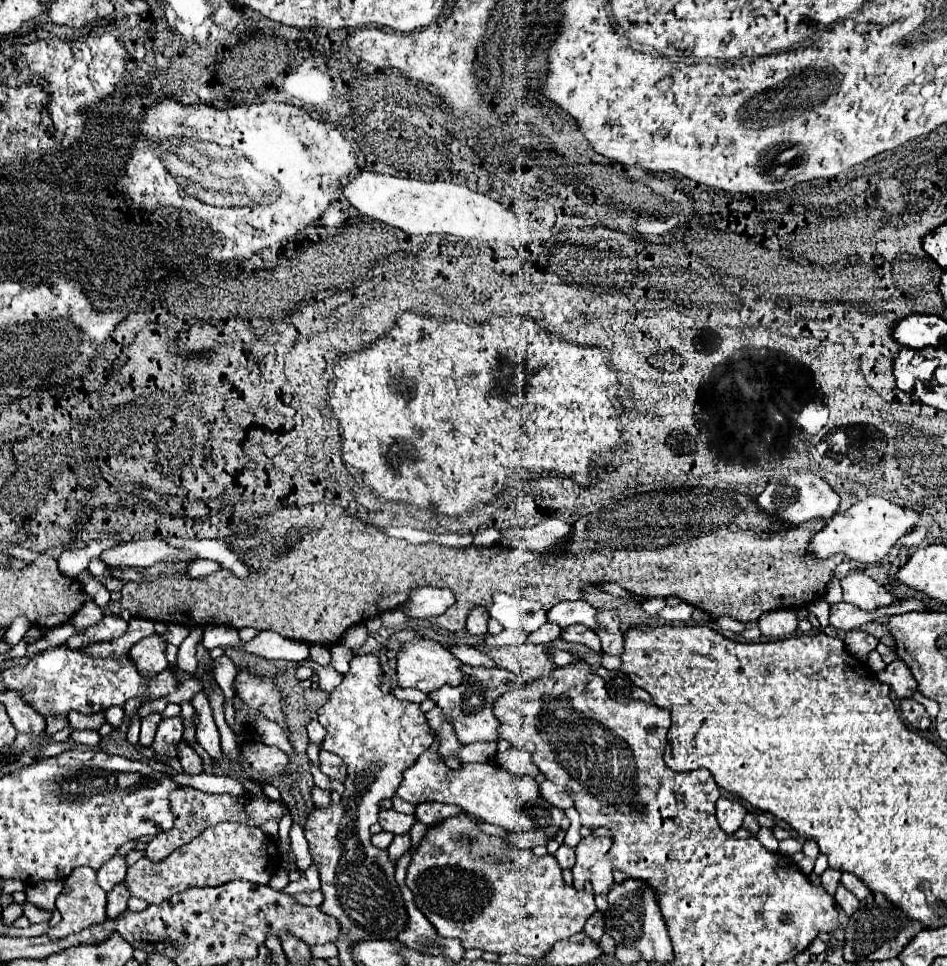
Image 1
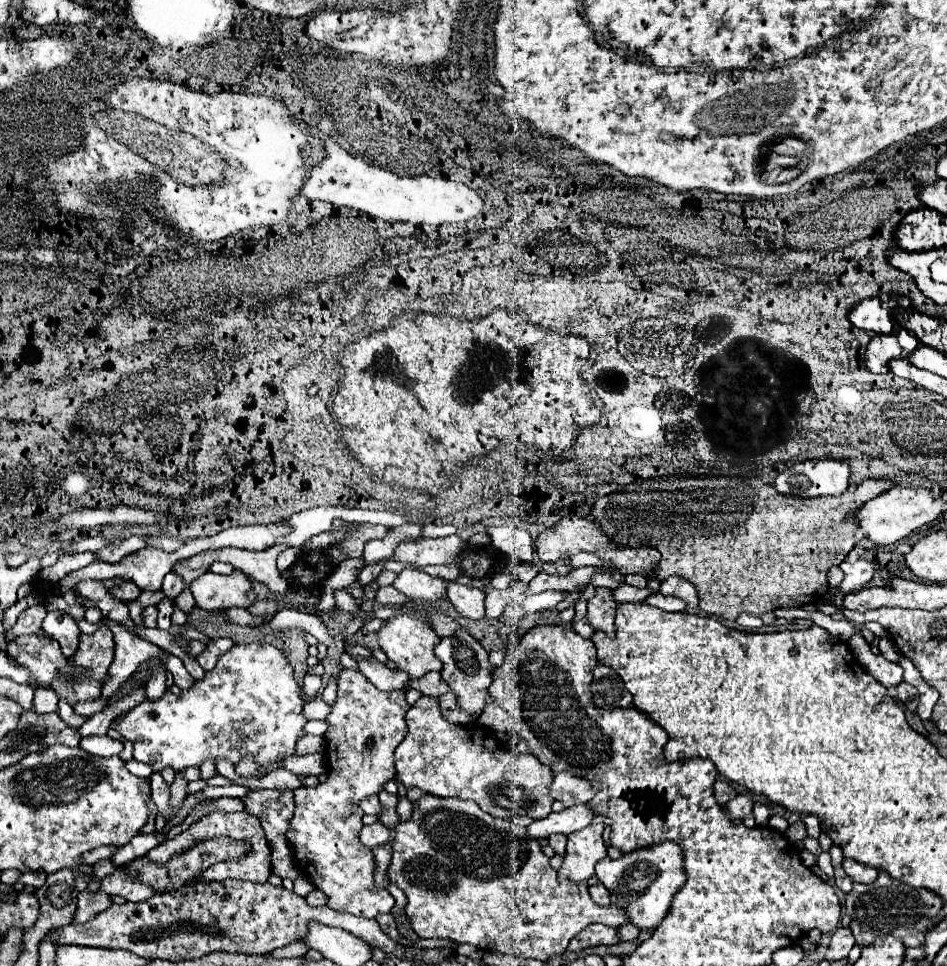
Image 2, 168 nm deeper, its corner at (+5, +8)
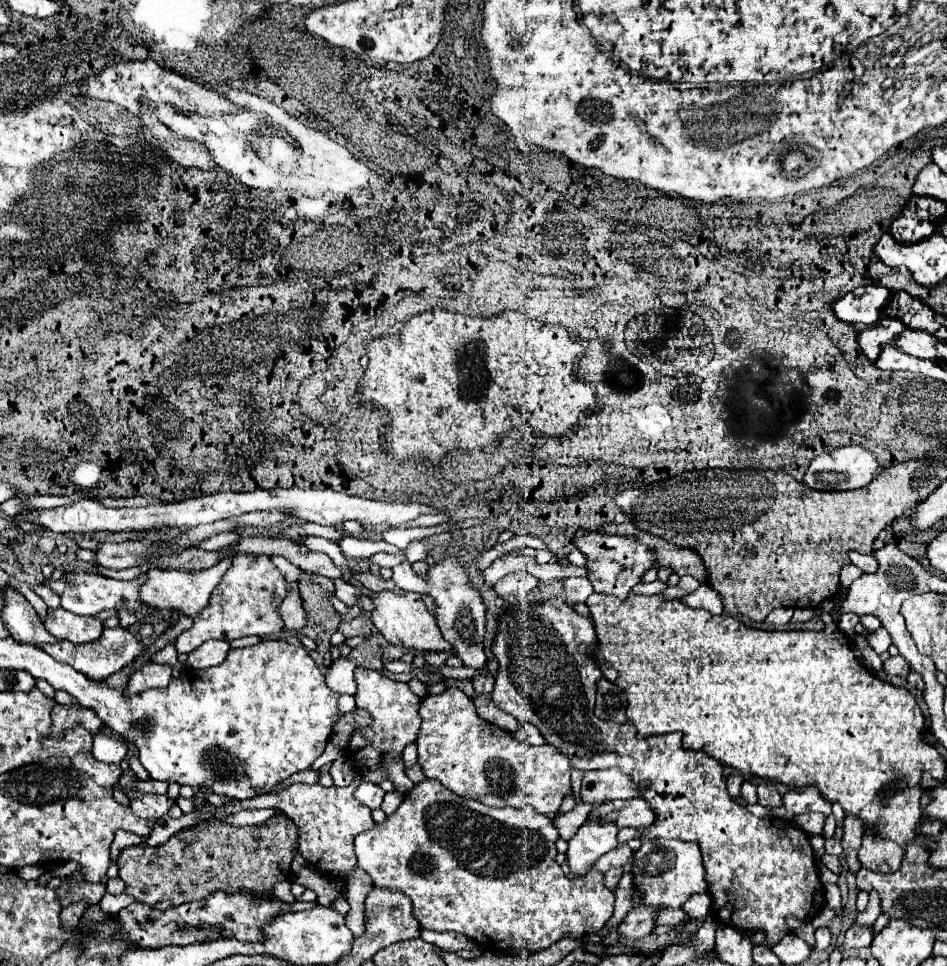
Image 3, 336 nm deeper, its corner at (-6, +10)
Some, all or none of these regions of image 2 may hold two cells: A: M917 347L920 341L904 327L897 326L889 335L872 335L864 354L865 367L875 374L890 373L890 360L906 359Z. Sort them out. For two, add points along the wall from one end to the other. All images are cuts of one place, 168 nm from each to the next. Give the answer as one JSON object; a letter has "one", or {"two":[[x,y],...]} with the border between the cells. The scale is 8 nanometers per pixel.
{"A":"one"}

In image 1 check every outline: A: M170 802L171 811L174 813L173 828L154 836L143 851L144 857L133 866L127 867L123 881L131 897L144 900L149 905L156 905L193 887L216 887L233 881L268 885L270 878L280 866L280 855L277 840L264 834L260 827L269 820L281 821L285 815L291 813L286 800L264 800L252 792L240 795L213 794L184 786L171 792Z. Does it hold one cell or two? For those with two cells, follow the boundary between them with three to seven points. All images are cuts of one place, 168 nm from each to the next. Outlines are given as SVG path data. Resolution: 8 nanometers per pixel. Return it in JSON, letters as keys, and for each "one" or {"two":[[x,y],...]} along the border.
{"A":{"two":[[259,827],[221,821],[209,825],[160,861],[143,858]]}}

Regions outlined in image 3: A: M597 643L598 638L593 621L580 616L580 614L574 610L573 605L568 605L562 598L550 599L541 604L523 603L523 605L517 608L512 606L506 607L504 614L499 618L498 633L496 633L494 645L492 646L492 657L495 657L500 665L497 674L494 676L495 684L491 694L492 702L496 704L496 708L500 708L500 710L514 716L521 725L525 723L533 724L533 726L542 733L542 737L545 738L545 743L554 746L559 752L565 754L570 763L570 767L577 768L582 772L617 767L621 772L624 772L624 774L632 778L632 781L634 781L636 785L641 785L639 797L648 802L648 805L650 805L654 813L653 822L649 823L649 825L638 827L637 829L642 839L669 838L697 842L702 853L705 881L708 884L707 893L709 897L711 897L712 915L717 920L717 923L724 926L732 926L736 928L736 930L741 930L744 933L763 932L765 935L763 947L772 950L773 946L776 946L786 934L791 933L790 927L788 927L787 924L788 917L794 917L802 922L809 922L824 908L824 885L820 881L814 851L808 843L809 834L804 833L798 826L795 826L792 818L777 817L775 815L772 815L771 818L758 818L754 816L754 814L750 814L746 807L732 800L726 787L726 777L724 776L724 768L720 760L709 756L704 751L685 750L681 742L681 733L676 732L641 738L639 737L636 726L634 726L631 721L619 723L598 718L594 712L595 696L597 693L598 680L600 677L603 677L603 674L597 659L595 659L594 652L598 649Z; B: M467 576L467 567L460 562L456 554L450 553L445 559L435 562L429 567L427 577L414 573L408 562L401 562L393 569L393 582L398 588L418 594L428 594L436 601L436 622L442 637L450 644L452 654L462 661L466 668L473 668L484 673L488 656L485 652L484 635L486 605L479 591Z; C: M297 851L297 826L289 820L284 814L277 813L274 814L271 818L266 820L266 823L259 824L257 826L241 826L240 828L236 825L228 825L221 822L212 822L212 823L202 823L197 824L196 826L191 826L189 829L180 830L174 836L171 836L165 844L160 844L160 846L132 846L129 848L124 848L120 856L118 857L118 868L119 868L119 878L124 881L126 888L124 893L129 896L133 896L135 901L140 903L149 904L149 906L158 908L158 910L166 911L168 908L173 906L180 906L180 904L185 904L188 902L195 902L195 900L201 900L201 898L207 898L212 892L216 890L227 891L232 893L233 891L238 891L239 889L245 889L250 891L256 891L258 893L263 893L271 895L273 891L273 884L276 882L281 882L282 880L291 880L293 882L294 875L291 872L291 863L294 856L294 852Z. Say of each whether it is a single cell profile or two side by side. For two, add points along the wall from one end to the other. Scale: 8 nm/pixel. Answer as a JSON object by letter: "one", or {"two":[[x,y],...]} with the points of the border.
{"A":"one","B":"one","C":"one"}

